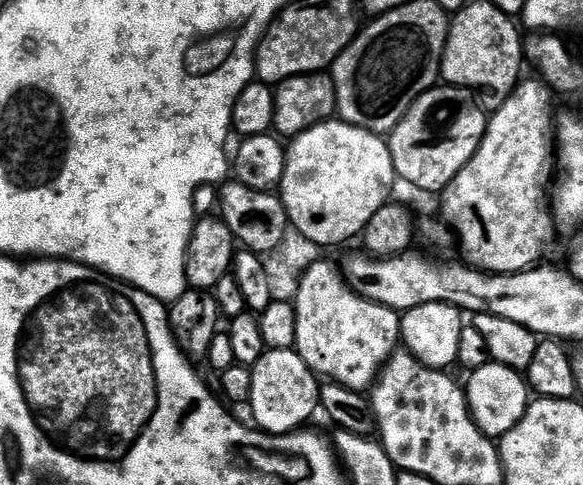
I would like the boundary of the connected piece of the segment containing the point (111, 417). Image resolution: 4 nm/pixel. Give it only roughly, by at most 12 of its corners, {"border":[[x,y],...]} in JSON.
{"border":[[125,281],[33,312],[17,372],[42,433],[120,462],[157,353]]}

